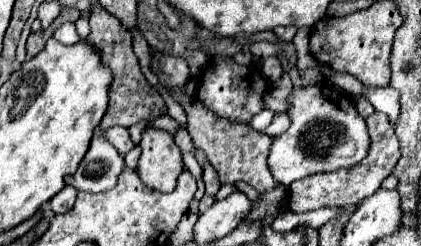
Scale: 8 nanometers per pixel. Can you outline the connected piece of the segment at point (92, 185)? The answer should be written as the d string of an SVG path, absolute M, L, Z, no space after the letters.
M95 132L87 154L83 156L79 170L65 178L65 184L85 192L107 192L115 188L125 162L113 144L109 144L99 132Z

